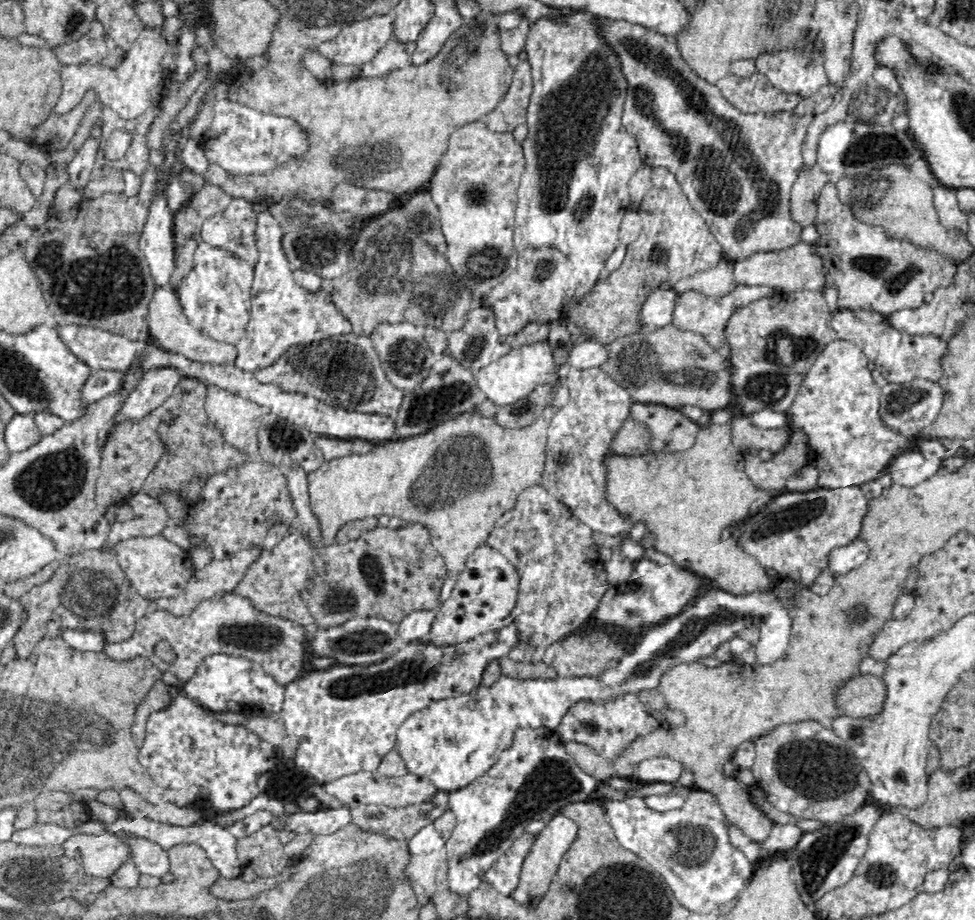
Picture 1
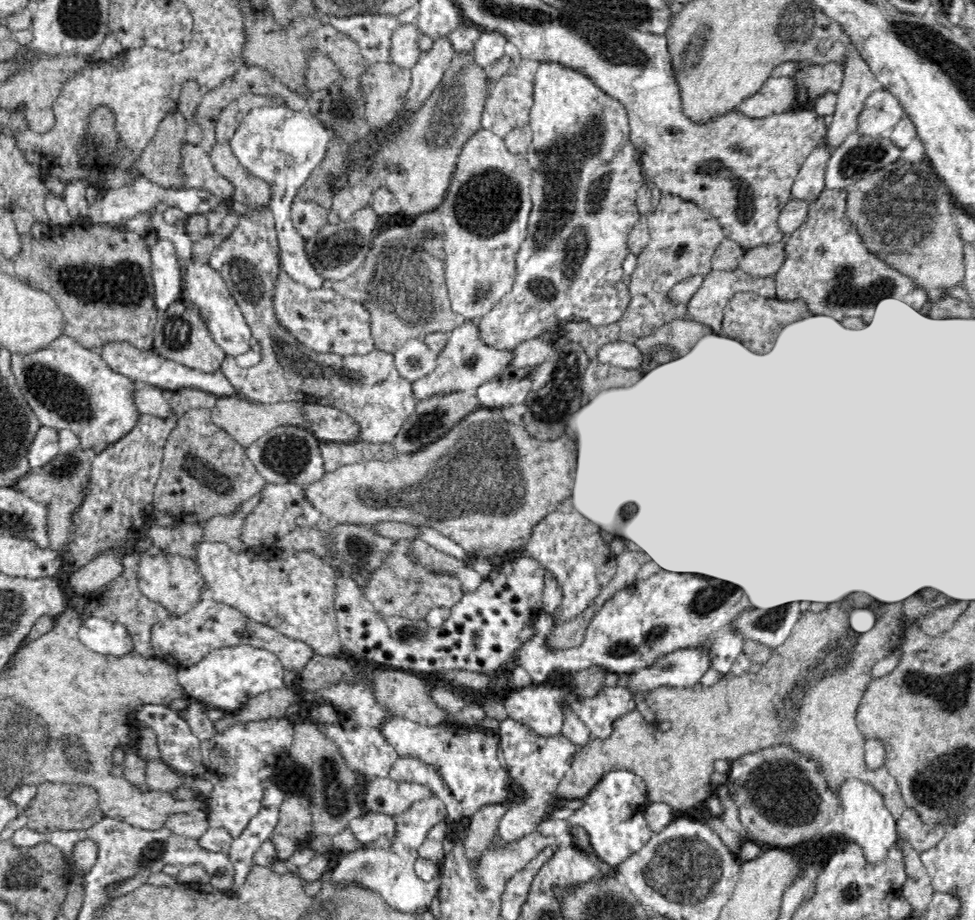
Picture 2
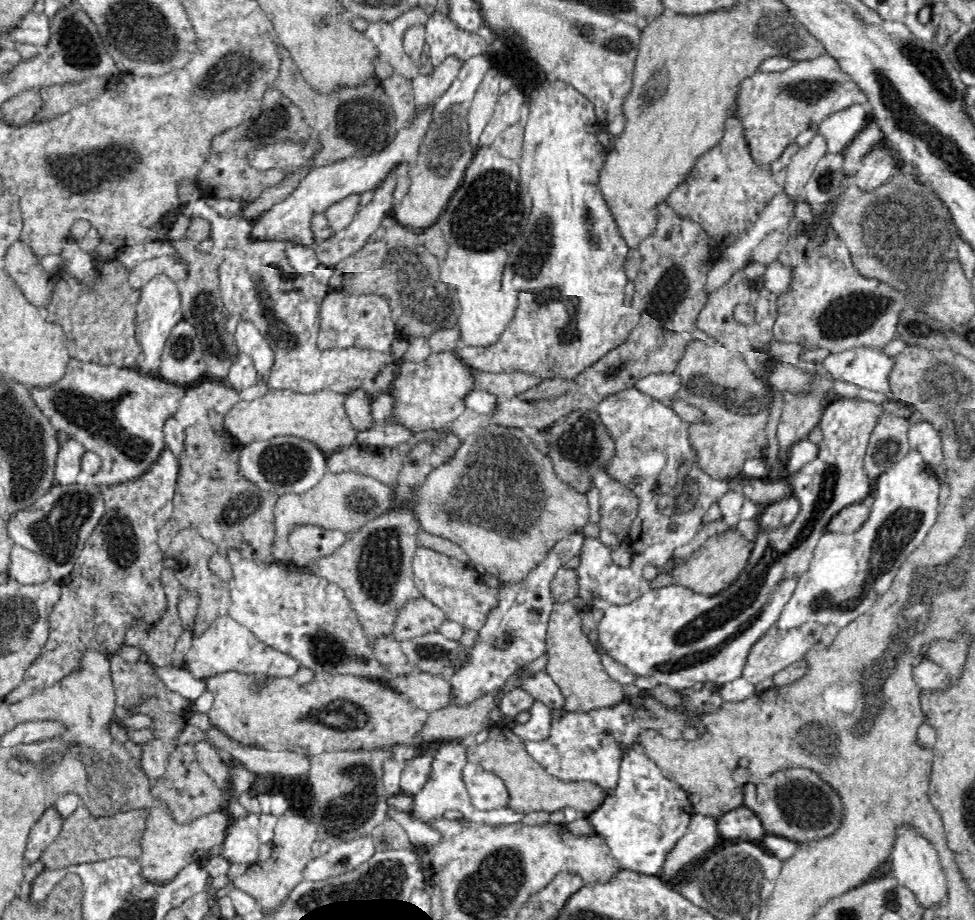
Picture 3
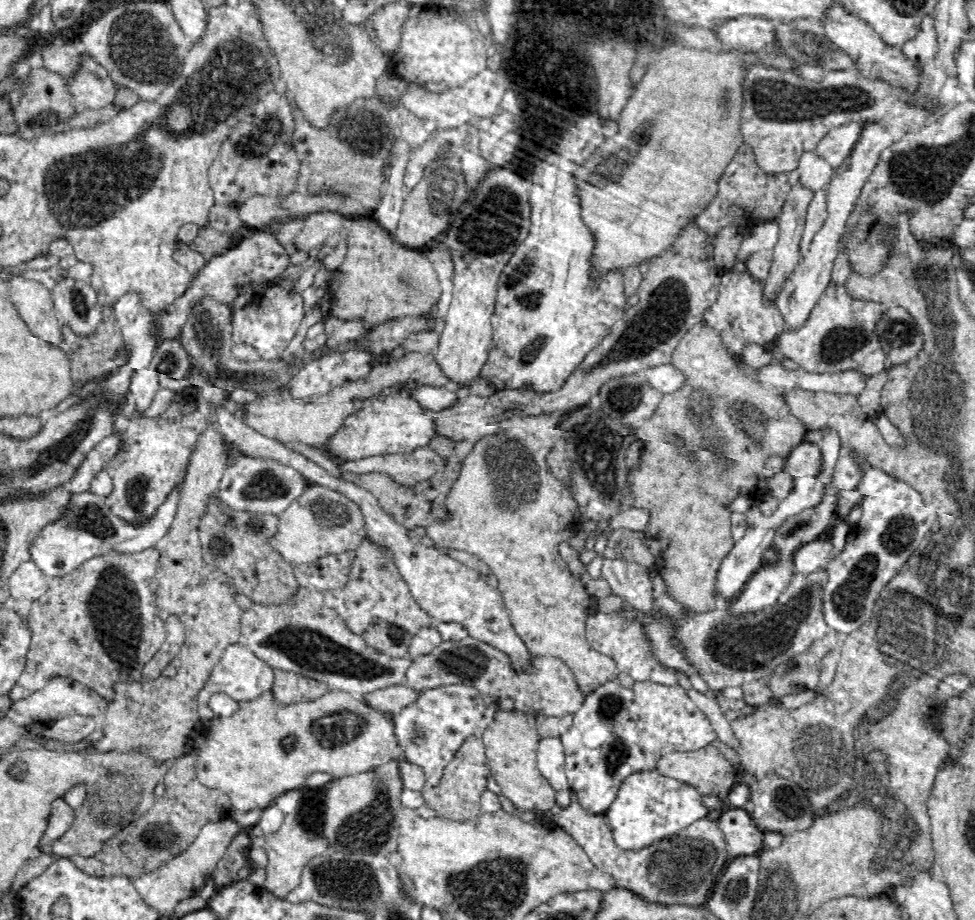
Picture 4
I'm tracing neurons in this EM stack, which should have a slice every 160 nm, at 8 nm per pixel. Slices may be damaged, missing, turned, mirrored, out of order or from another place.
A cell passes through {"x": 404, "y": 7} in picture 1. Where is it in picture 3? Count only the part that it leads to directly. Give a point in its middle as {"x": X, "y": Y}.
{"x": 465, "y": 13}

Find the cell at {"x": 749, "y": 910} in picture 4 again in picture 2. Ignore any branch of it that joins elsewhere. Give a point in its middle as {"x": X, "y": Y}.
{"x": 686, "y": 871}

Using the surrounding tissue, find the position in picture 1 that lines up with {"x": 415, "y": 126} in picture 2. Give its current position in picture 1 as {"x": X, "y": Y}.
{"x": 409, "y": 130}

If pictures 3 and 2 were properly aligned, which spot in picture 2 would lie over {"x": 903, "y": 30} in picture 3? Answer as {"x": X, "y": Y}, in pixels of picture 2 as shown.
{"x": 931, "y": 32}

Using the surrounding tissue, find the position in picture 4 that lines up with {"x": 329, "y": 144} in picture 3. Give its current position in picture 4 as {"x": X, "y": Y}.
{"x": 314, "y": 144}

